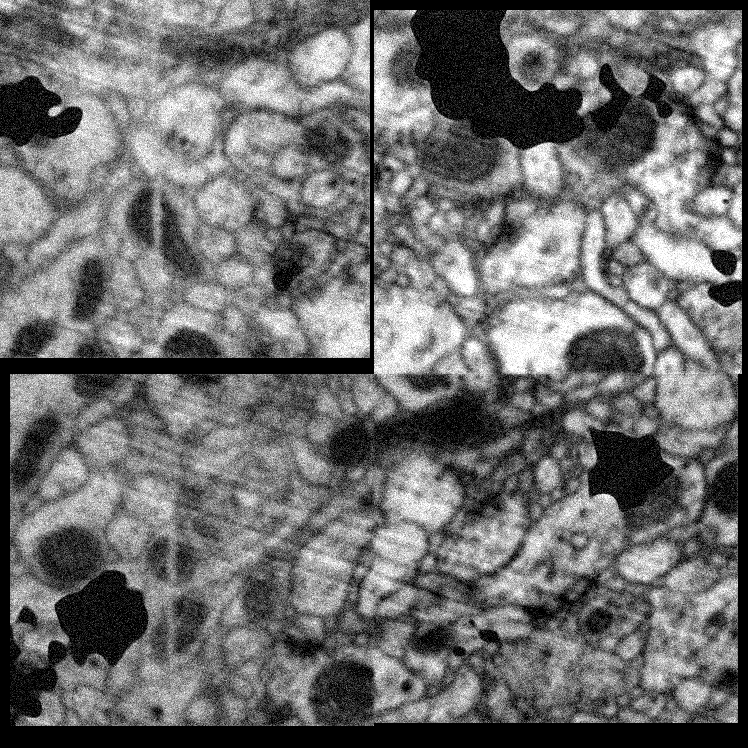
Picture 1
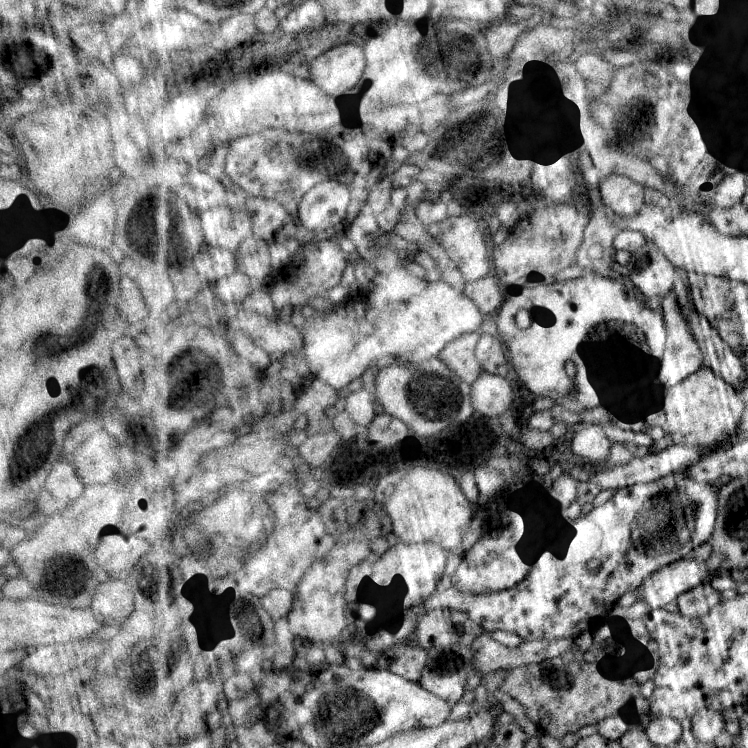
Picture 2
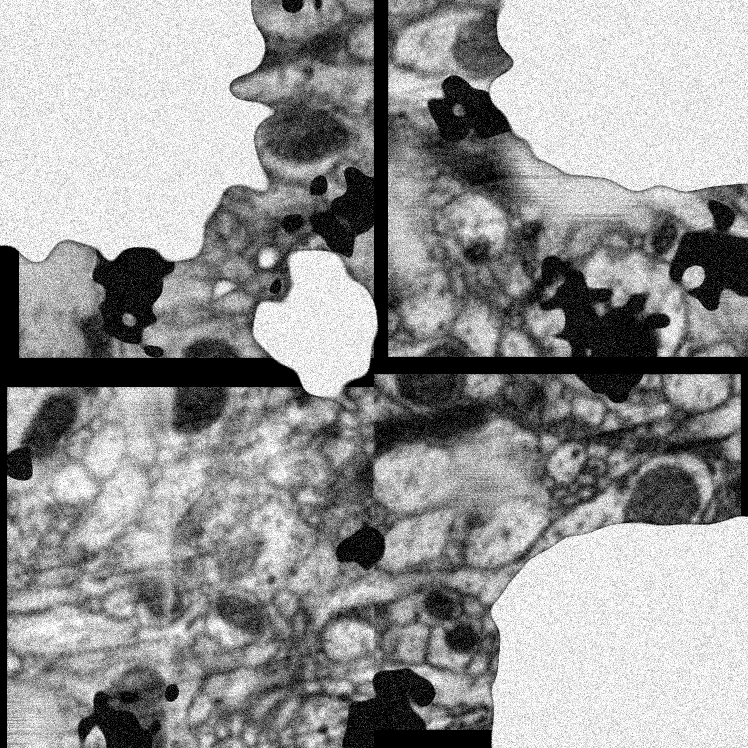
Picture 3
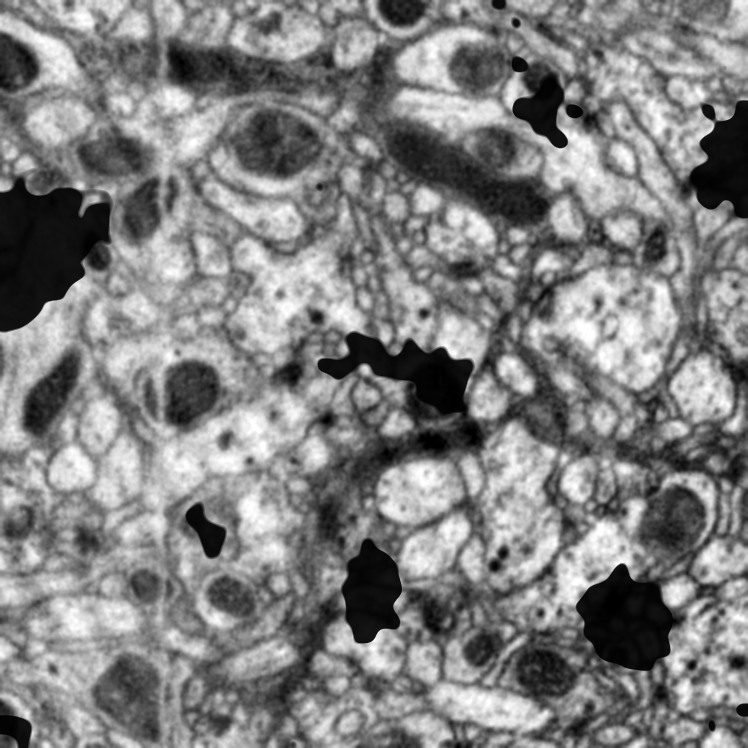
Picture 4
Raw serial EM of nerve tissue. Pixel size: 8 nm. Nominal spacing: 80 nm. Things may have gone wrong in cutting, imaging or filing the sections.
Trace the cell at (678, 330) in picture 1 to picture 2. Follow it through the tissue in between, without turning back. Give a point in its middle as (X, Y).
(718, 355)

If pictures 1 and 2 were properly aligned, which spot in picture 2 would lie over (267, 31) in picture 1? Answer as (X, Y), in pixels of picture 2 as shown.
(272, 48)

